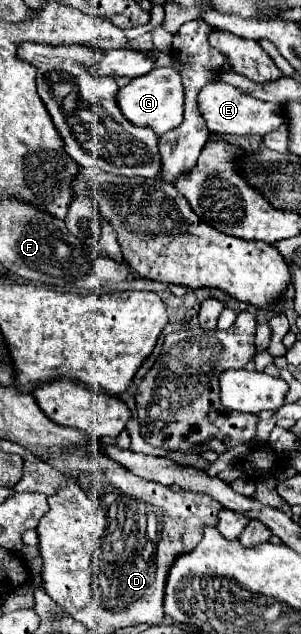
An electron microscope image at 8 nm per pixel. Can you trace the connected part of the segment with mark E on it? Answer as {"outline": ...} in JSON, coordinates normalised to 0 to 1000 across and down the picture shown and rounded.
{"outline":[[[741,129],[688,132],[668,139],[654,151],[654,170],[688,192],[701,208],[728,211],[801,211],[801,215],[880,215],[920,205],[940,196],[934,170],[920,164],[894,164],[874,158],[841,158],[841,151],[807,148],[794,139],[774,139]]]}

